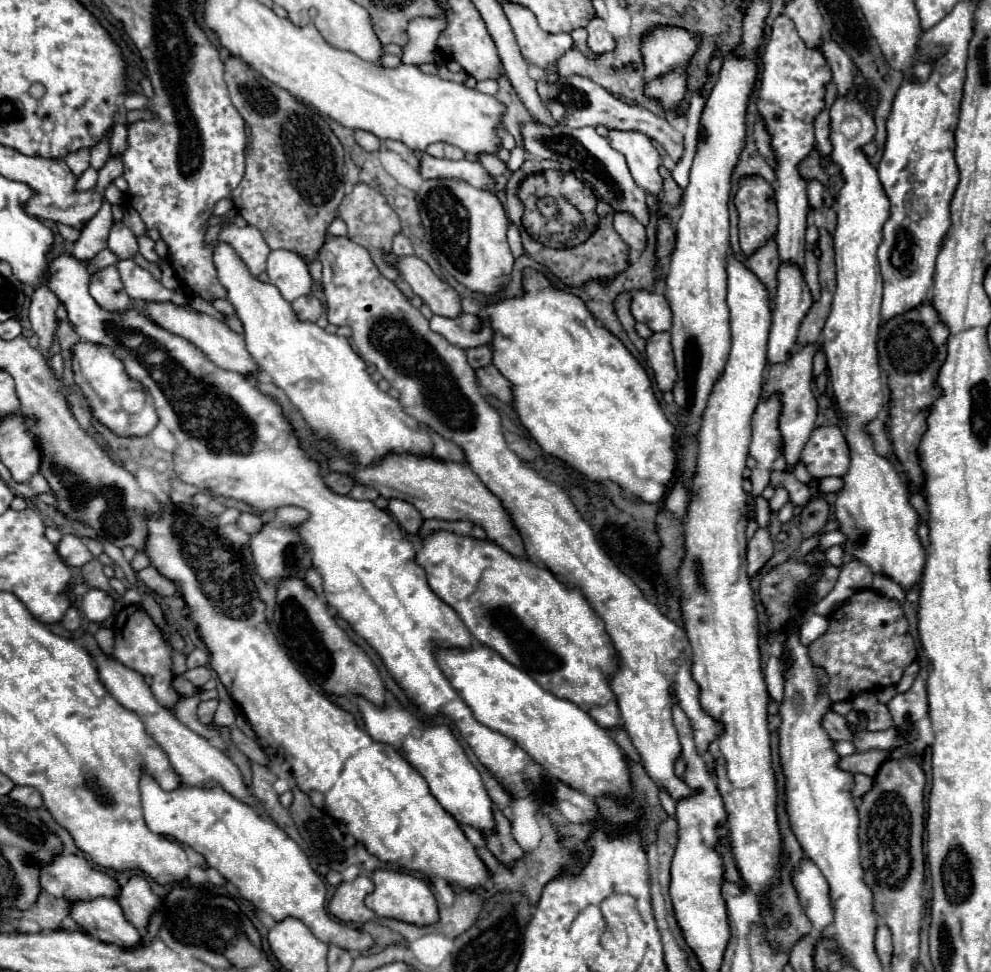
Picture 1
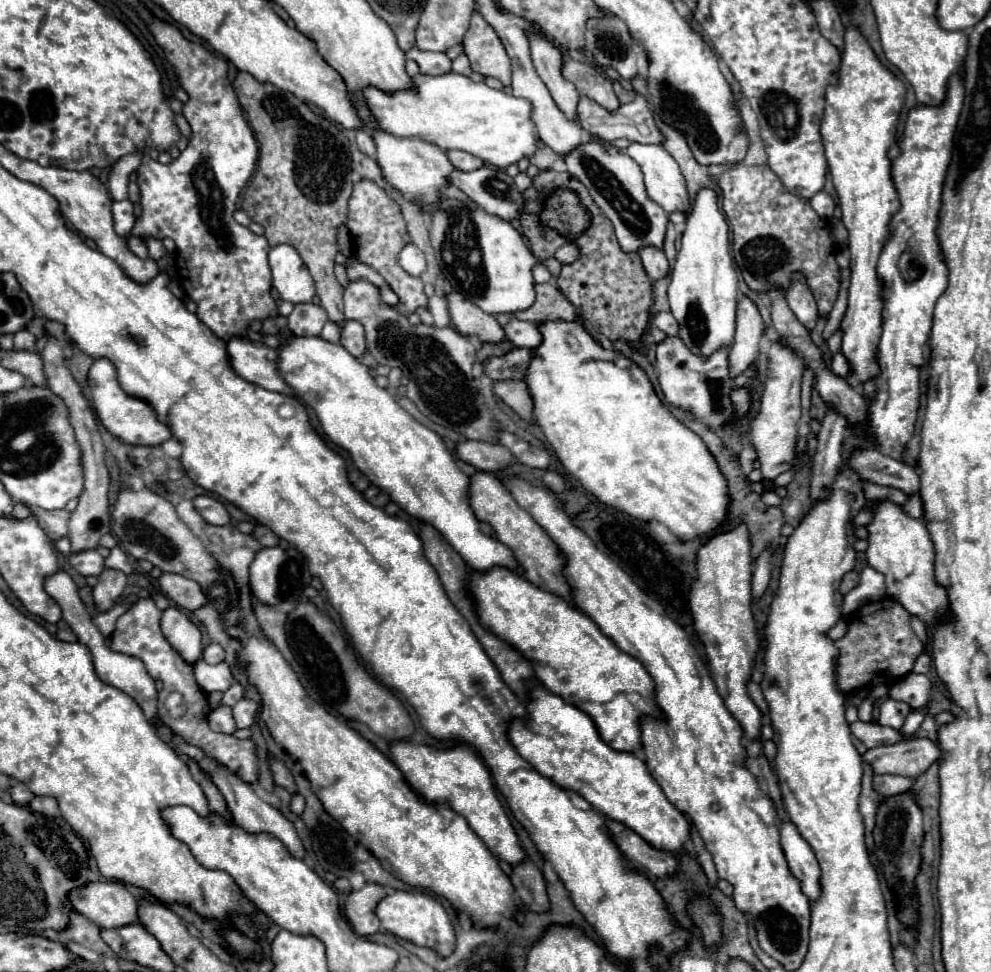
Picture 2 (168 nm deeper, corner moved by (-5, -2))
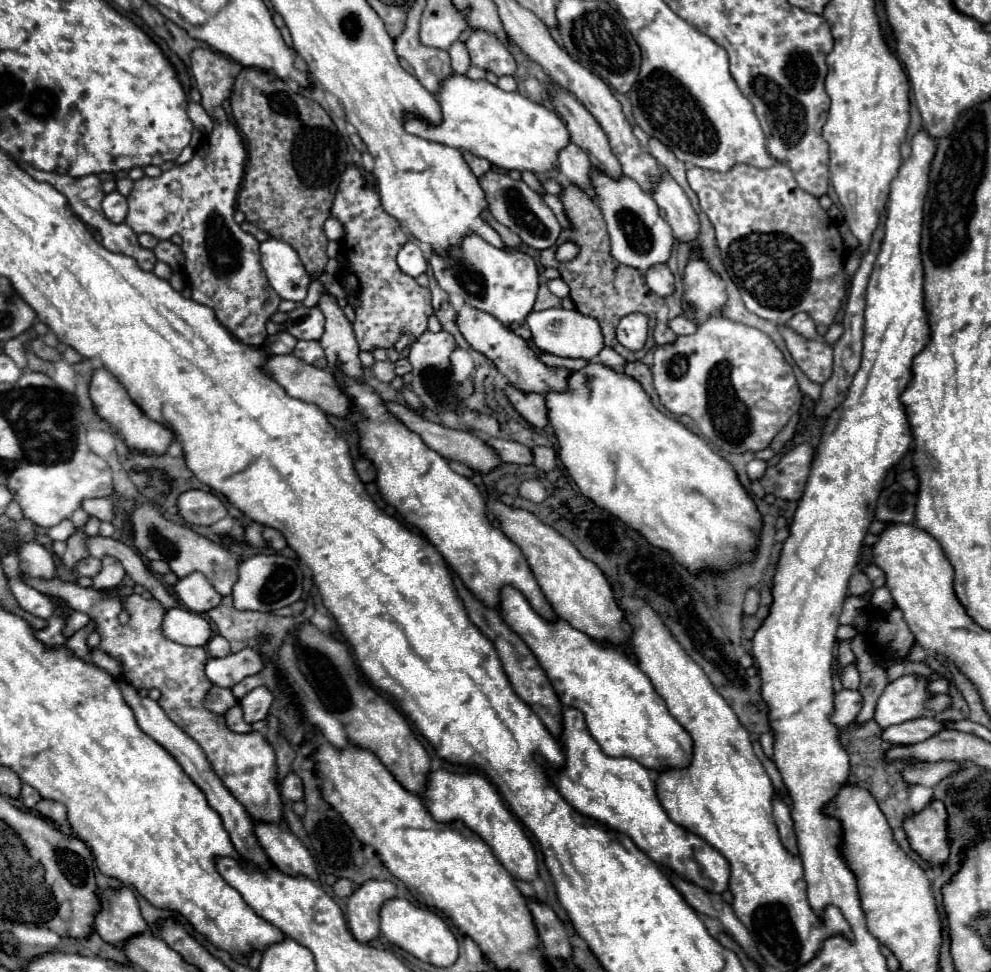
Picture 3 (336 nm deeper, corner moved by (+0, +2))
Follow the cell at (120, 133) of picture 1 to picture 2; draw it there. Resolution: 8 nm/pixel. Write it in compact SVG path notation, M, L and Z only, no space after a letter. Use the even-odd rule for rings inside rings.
M128 154L112 166L112 172L108 178L108 190L110 190L114 200L126 200L128 198L128 178L140 164L142 164L140 154Z

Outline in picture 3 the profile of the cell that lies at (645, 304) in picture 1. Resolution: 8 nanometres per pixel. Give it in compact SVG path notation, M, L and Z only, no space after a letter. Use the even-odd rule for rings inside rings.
M677 316L673 320L667 322L667 326L675 332L675 334L693 334L697 330L697 326L691 320L685 320L683 316Z

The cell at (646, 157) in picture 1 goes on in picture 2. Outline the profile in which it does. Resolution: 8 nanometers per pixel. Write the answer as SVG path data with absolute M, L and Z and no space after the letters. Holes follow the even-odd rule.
M634 142L626 152L640 166L646 192L658 206L662 206L668 214L690 210L684 176L674 158L660 144L640 146Z

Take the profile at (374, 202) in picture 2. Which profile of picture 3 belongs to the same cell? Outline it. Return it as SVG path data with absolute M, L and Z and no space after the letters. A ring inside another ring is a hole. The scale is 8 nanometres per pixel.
M349 166L341 174L341 184L337 188L337 196L333 200L331 214L345 226L345 240L343 240L341 256L349 264L341 270L343 282L347 284L347 292L355 292L361 300L361 306L355 308L357 318L355 318L355 324L353 324L359 348L361 350L391 348L397 342L397 338L403 330L411 332L413 336L419 336L421 332L425 332L427 330L427 318L433 314L431 292L429 292L429 288L419 286L415 282L415 278L401 272L401 268L395 262L397 252L403 248L403 244L409 240L409 236L407 236L405 228L381 208L381 198L379 198L377 186L375 186L375 178L369 172L359 170L359 166Z

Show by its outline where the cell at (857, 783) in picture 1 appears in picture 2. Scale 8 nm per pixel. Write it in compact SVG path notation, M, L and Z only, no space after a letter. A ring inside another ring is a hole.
M874 776L874 790L882 796L896 796L902 792L910 792L916 786L916 778L908 776Z

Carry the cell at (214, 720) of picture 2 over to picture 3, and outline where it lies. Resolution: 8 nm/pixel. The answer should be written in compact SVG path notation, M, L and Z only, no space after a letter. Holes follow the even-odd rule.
M239 704L229 708L223 714L223 718L225 718L225 724L227 724L229 730L233 730L233 732L251 732L251 724L245 724L245 720L241 716L241 706Z

